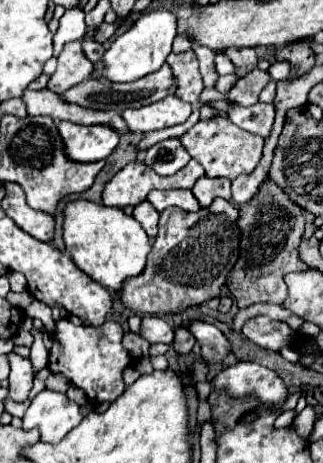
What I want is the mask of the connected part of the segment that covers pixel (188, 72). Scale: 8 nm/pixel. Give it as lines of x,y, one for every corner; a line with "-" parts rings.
187,50
183,54
169,54
169,66
173,70
173,78
177,82
175,96
181,100
195,104
199,100
199,94
203,92
203,80
199,72
199,62
193,50

